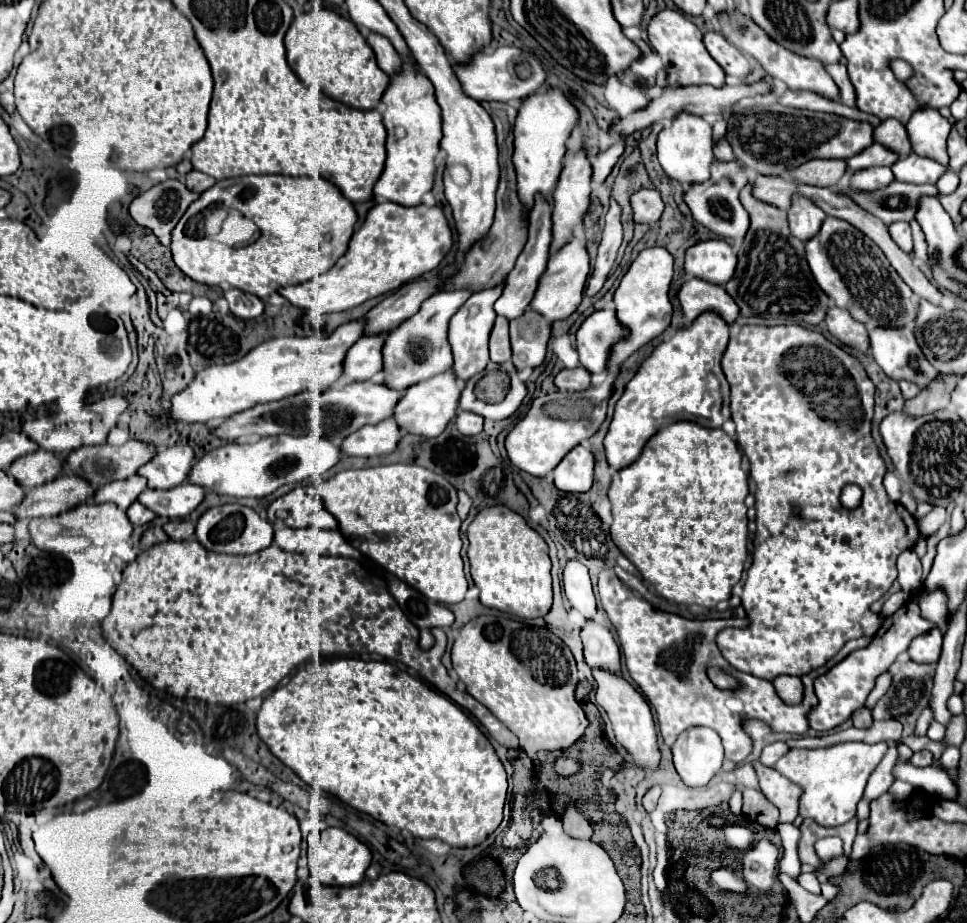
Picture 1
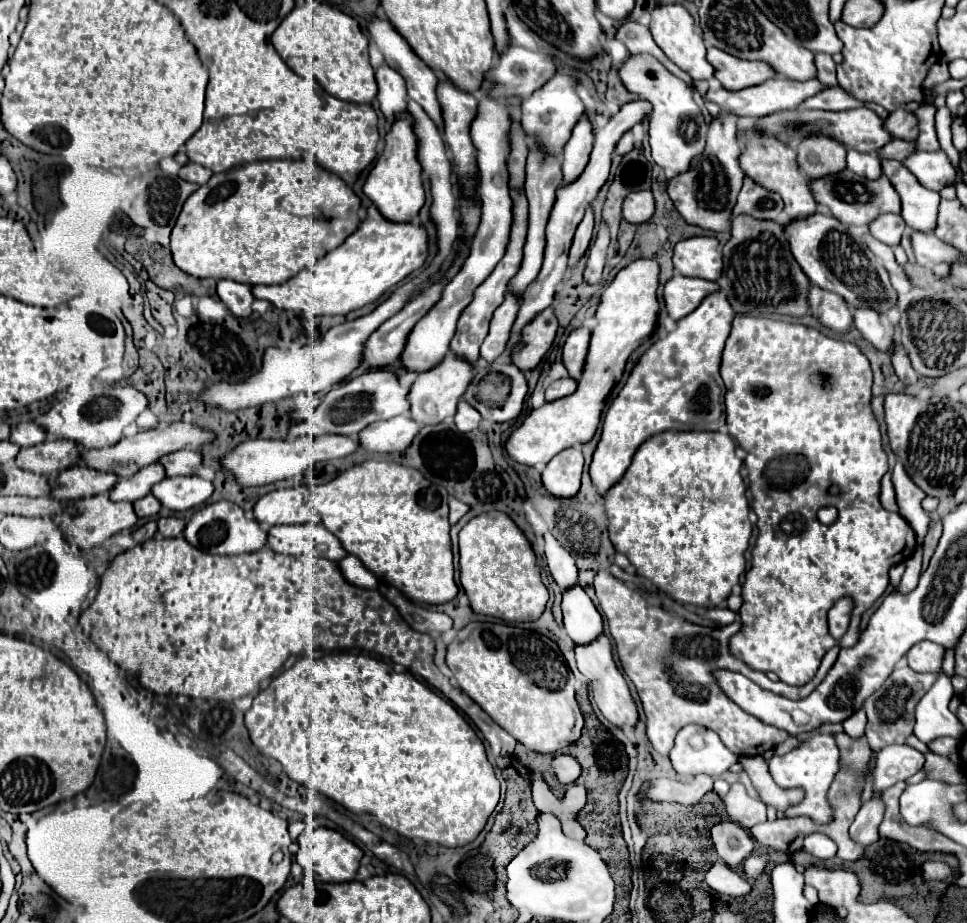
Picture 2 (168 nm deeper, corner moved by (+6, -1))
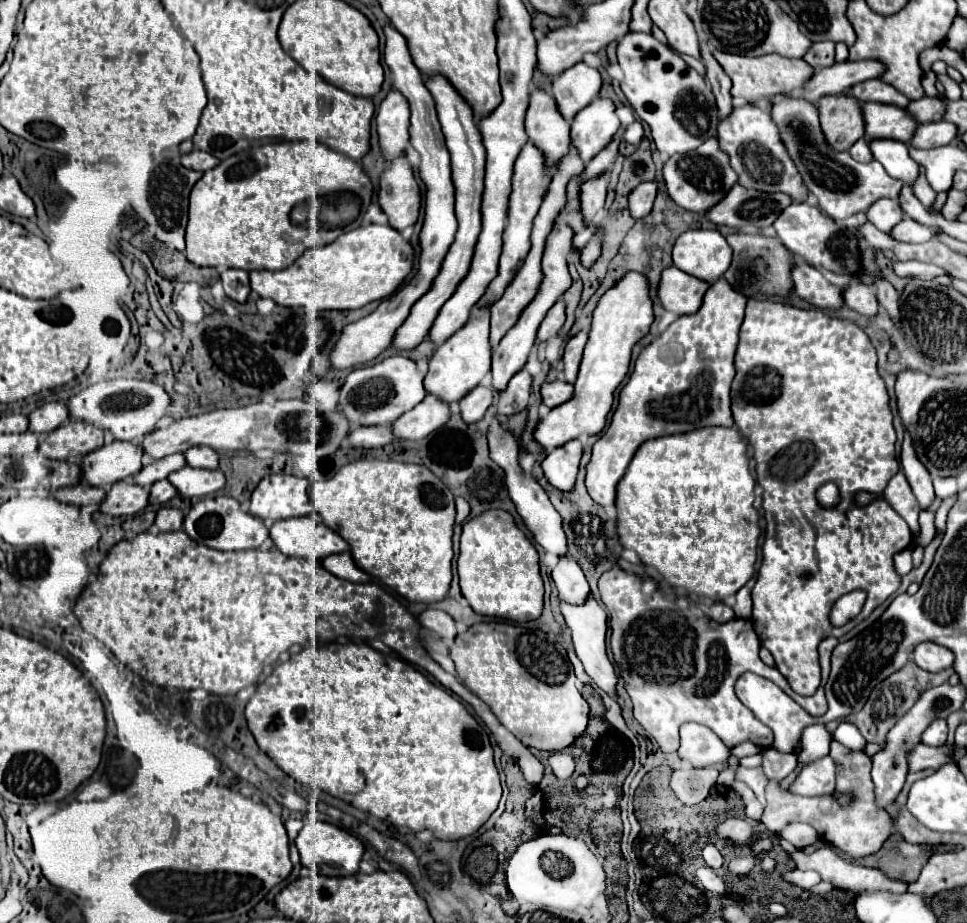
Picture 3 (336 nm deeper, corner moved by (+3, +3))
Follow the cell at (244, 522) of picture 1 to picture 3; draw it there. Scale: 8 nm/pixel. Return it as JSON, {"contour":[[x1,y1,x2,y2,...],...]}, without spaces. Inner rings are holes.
{"contour":[[209,496,199,500,185,516,183,528,195,542,215,550,251,550,259,548,269,538,269,530,263,520,251,516,249,512,241,512,239,502,229,496]]}

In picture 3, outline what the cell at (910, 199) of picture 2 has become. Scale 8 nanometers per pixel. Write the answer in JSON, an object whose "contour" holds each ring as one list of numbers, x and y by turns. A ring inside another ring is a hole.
{"contour":[[873,138,869,140,869,146,873,152,873,158,883,164,887,174,907,184,915,182,915,178,919,176,919,166,915,160,909,158,907,144,895,142,891,138]]}

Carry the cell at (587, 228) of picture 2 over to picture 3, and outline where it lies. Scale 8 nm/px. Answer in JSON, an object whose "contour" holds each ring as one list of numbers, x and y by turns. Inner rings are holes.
{"contour":[[605,170,603,176,591,178,591,182,581,186,581,206,583,206,583,216,585,216,587,224,603,208,605,194,607,194,607,184,609,184,609,170]]}

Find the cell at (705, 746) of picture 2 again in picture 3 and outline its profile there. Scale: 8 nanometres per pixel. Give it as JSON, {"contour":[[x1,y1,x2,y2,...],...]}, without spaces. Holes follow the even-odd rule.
{"contour":[[687,722,681,726,679,756,691,762,695,768,727,762,731,750,715,736,715,732,703,724]]}

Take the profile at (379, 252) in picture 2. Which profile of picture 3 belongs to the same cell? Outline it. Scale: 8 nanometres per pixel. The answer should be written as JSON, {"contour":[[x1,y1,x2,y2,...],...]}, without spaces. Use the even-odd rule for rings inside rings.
{"contour":[[369,224,369,226,359,226,353,232,341,234,335,242,311,248,303,252,291,266,285,270,253,270,251,276,251,288,257,292,261,298,271,298,279,306,303,306,309,310,353,310,353,308,363,308,365,304,373,300,383,300,391,296,399,284,409,276,413,266,413,248,407,240,401,238,401,234,391,228,391,226,379,226,379,224]]}

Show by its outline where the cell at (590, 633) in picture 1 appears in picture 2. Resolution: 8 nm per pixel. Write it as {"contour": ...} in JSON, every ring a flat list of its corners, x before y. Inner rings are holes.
{"contour":[[580,586,564,592,562,612,566,632,578,646,588,646,588,642,594,642,604,632,600,612]]}

